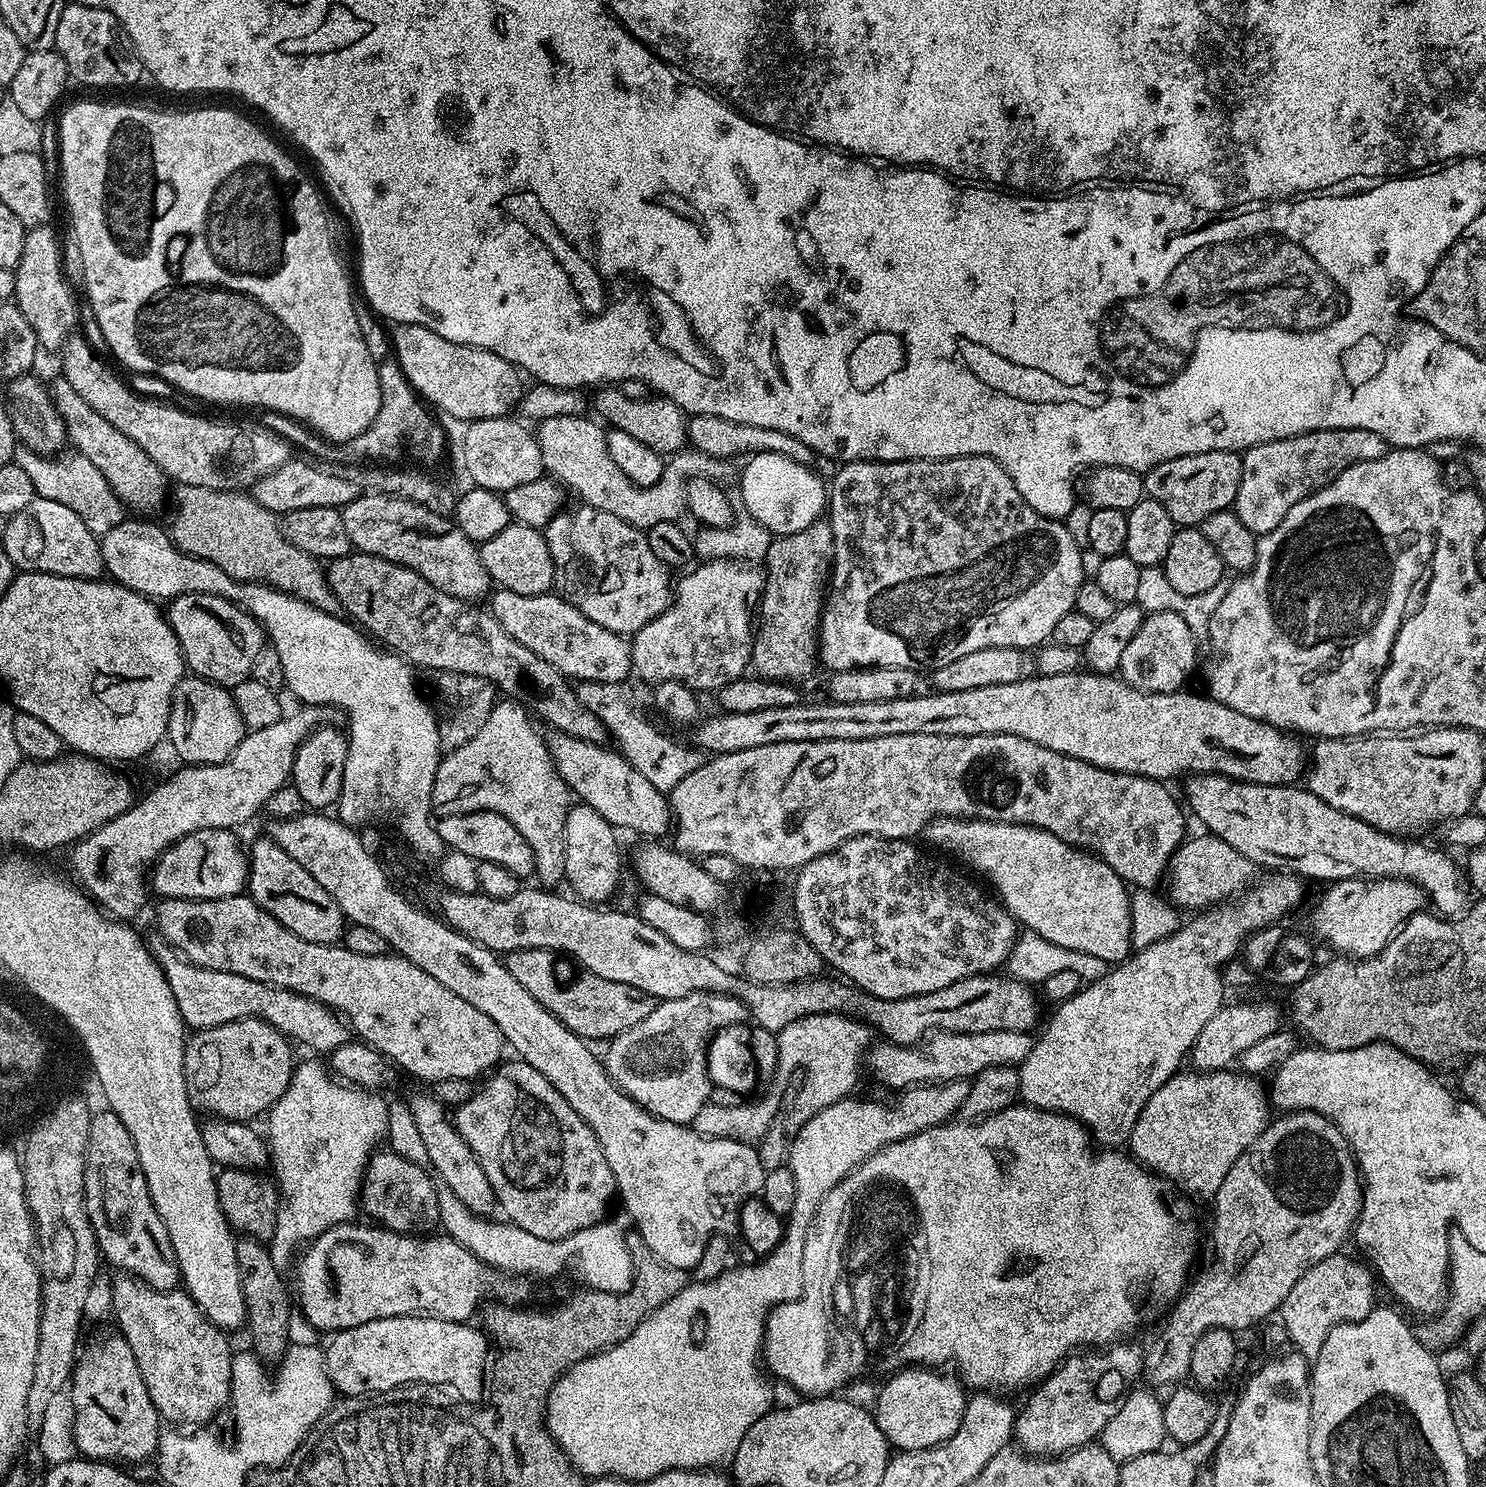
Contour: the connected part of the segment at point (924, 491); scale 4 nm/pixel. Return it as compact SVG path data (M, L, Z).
M959 456L949 460L850 460L837 468L840 469L830 480L827 493L826 519L834 534L834 550L830 587L818 633L818 660L823 667L824 664L828 667L829 673L854 667L931 670L946 666L946 662L955 662L974 650L986 650L986 646L1035 650L1051 637L1058 618L1075 609L1076 595L1086 579L1081 541L1072 537L1067 523L1046 518L1030 507L1022 494L1018 494L1010 474L989 456Z

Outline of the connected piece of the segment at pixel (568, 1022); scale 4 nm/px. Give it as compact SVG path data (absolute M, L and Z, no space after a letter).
M523 948L503 957L504 965L510 974L514 974L515 980L530 990L536 1001L550 1010L550 1014L557 1016L572 1033L586 1041L607 1042L630 1026L642 1022L642 1018L656 1008L656 997L634 986L626 986L626 982L598 978L598 974L587 970L581 971L581 976L574 977L565 988L560 988L560 980L556 977L556 960L557 957L548 948Z

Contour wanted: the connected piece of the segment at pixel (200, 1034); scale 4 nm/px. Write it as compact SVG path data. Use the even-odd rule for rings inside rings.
M235 1020L222 1026L202 1028L193 1031L187 1037L184 1046L184 1077L188 1101L197 1113L207 1114L221 1120L255 1121L255 1116L263 1117L268 1109L282 1098L286 1086L290 1086L290 1078L294 1071L292 1048L287 1036L281 1034L274 1026L264 1020Z

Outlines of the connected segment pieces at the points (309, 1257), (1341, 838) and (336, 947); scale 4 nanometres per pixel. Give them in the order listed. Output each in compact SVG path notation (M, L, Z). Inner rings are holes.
M360 1223L339 1224L326 1230L311 1241L295 1261L295 1303L298 1305L298 1311L310 1322L310 1326L314 1326L321 1333L335 1334L344 1328L362 1326L378 1318L395 1316L433 1316L463 1324L471 1321L476 1307L478 1312L487 1300L513 1306L524 1306L529 1303L528 1295L531 1294L532 1288L528 1284L531 1283L523 1275L509 1274L500 1271L499 1268L491 1268L489 1264L470 1254L466 1246L454 1242L446 1235L389 1232L386 1228Z
M1213 772L1192 774L1187 780L1188 804L1193 814L1208 827L1205 829L1222 838L1222 842L1230 842L1238 854L1261 869L1283 870L1323 882L1357 878L1411 882L1445 918L1461 915L1469 903L1464 893L1466 880L1461 865L1459 868L1446 853L1379 832L1342 810L1334 810L1334 806L1322 802L1322 798L1309 792L1307 787L1251 784Z
M247 894L217 900L164 898L159 903L156 908L156 928L160 932L157 933L185 960L191 960L200 968L254 978L263 984L273 984L275 988L285 988L322 1002L343 1017L351 1031L360 1035L357 1037L363 1043L381 1052L385 1060L397 1069L400 1067L402 1071L409 1072L416 1080L435 1082L450 1078L472 1080L476 1076L483 1077L489 1070L495 1069L498 1061L505 1055L504 1036L498 1026L494 1026L494 1022L490 1022L486 1014L482 1014L482 1010L477 1010L475 1006L470 1006L470 1002L458 998L454 990L446 990L442 982L430 978L426 970L418 970L418 966L414 966L414 962L404 956L367 956L354 954L354 950L339 943L306 942L298 938L298 934L286 930L282 922L262 910L262 906L258 906L258 902L254 902Z

